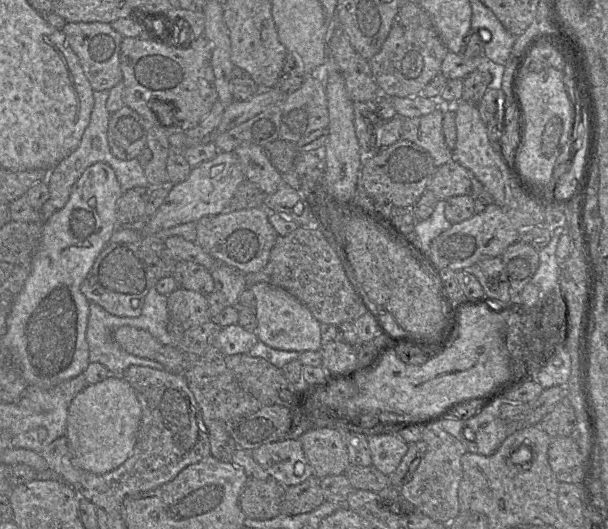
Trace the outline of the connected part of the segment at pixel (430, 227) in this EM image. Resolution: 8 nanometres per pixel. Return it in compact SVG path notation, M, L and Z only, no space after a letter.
M439 200L433 213L425 220L417 221L411 235L419 248L429 255L432 241L443 231L451 227L451 223L445 217L445 200Z

